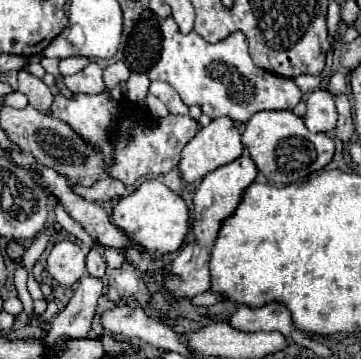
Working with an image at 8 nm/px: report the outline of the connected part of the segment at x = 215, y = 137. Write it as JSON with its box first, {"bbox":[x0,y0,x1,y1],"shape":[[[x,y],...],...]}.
{"bbox":[179,118,243,184],"shape":[[[215,118],[211,120],[209,126],[203,126],[183,148],[181,152],[181,160],[179,160],[179,172],[183,176],[185,182],[193,184],[193,182],[199,182],[205,174],[213,172],[215,168],[219,166],[225,166],[233,160],[237,160],[243,152],[243,144],[241,144],[241,134],[239,130],[235,128],[233,120],[231,118]]]}

